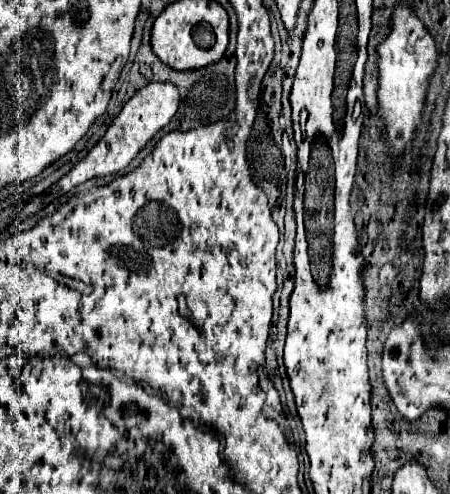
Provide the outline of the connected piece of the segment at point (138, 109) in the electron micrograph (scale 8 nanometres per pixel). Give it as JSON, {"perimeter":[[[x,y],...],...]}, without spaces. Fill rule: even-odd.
{"perimeter":[[[149,82],[147,86],[139,88],[129,98],[129,102],[123,106],[123,110],[117,114],[117,118],[107,128],[107,132],[103,134],[103,138],[91,148],[91,152],[67,176],[63,176],[59,180],[59,184],[63,184],[67,188],[67,192],[69,192],[71,188],[87,182],[89,178],[107,176],[107,174],[113,174],[113,172],[123,170],[139,154],[139,150],[163,126],[167,126],[171,122],[171,118],[175,116],[177,108],[179,108],[179,90],[171,82]]]}

